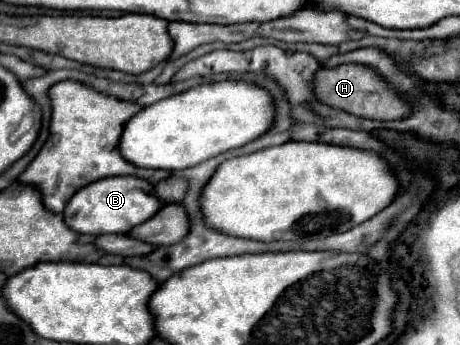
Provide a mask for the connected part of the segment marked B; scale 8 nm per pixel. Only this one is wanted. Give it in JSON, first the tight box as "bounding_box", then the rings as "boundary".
{"bounding_box":[63,177,163,235],"boundary":[[[107,177],[99,179],[75,193],[63,211],[67,227],[83,235],[101,235],[101,231],[129,233],[135,225],[153,217],[163,203],[155,197],[153,185],[139,177]]]}

